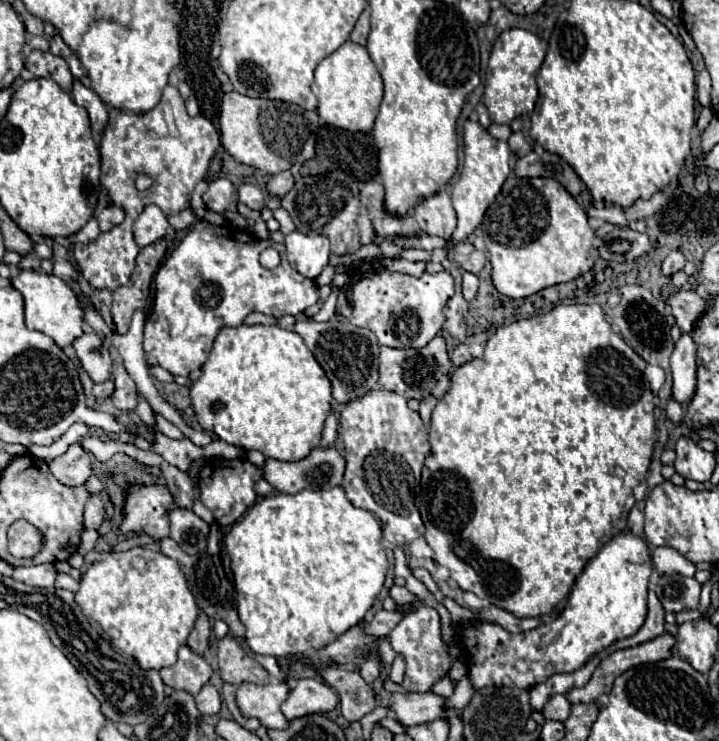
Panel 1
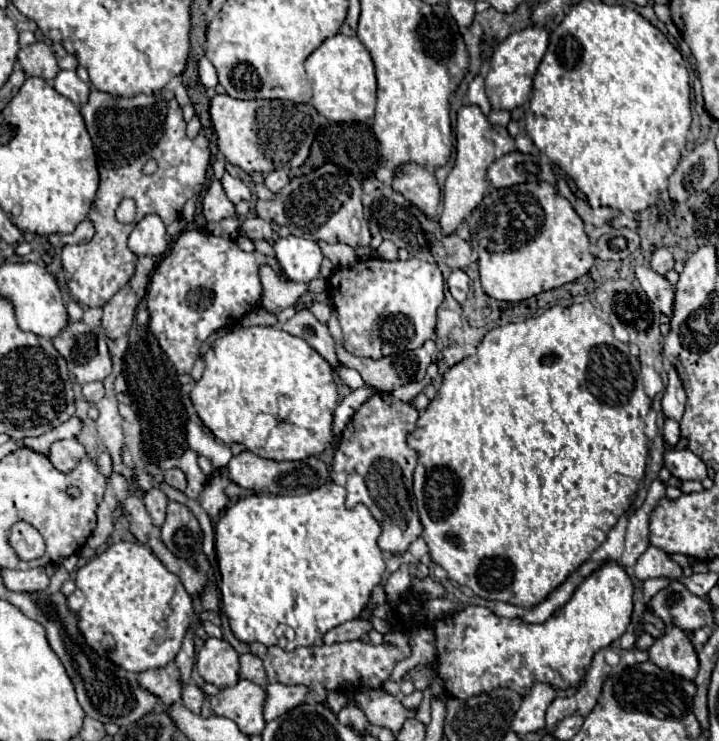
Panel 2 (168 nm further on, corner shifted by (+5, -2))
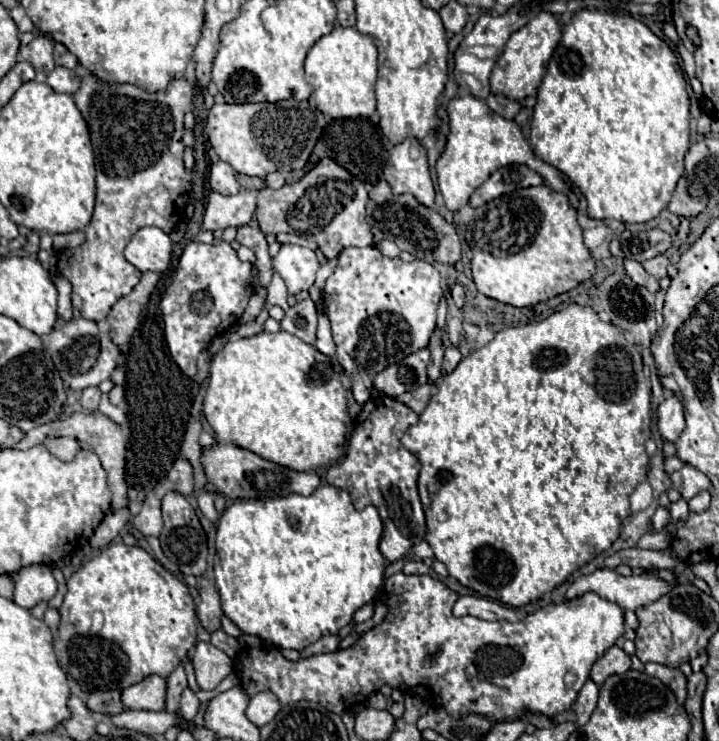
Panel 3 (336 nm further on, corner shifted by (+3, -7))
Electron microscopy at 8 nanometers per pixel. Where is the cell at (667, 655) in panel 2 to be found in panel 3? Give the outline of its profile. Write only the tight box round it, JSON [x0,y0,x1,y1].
[645,662,687,704]

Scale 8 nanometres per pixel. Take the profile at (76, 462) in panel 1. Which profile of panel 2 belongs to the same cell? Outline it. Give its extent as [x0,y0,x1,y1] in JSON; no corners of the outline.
[49,439,85,471]

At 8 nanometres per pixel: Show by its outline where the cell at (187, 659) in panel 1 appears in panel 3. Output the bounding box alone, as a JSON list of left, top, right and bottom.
[121,676,167,710]

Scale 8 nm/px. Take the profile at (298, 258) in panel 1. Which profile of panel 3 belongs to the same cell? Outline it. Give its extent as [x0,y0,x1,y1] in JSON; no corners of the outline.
[273,244,319,294]

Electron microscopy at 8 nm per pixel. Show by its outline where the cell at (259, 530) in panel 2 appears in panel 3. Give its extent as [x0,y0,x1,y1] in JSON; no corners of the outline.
[215,484,385,650]

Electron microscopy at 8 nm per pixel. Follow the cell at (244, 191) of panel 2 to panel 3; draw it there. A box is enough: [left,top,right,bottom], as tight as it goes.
[209,162,239,196]

